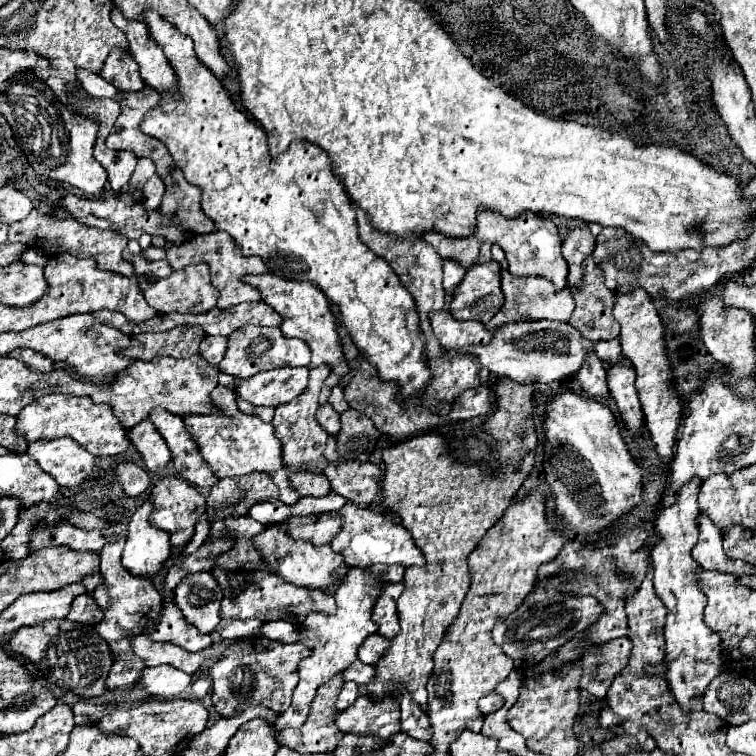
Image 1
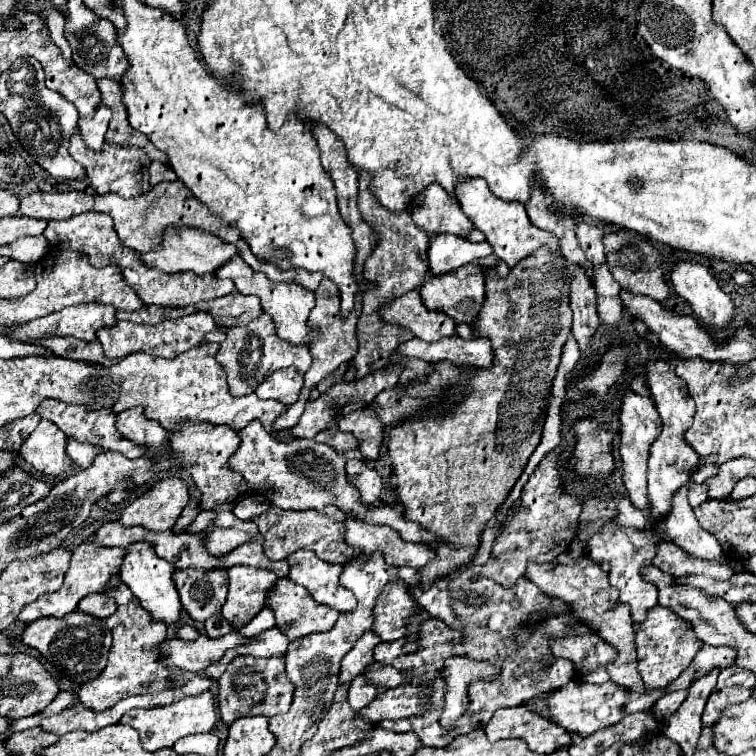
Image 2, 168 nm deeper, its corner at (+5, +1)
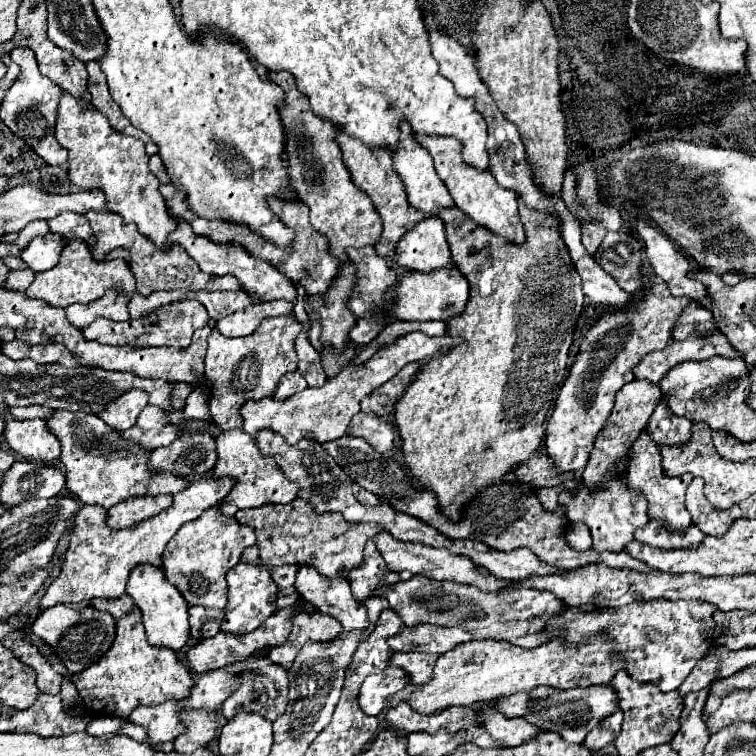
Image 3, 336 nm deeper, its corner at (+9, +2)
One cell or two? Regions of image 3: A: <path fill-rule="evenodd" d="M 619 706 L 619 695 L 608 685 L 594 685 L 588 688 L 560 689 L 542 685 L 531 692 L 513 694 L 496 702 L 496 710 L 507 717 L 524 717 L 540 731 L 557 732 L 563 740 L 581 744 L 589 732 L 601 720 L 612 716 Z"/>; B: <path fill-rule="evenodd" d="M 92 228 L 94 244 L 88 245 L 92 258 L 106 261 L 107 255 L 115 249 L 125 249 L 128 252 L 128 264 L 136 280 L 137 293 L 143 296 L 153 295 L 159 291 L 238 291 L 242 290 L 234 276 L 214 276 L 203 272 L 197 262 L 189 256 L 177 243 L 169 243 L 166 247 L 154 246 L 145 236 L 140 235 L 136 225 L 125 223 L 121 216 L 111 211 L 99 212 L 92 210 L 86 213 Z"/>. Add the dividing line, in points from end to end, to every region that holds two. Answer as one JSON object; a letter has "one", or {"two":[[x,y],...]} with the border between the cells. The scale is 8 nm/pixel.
{"A":"one","B":"one"}

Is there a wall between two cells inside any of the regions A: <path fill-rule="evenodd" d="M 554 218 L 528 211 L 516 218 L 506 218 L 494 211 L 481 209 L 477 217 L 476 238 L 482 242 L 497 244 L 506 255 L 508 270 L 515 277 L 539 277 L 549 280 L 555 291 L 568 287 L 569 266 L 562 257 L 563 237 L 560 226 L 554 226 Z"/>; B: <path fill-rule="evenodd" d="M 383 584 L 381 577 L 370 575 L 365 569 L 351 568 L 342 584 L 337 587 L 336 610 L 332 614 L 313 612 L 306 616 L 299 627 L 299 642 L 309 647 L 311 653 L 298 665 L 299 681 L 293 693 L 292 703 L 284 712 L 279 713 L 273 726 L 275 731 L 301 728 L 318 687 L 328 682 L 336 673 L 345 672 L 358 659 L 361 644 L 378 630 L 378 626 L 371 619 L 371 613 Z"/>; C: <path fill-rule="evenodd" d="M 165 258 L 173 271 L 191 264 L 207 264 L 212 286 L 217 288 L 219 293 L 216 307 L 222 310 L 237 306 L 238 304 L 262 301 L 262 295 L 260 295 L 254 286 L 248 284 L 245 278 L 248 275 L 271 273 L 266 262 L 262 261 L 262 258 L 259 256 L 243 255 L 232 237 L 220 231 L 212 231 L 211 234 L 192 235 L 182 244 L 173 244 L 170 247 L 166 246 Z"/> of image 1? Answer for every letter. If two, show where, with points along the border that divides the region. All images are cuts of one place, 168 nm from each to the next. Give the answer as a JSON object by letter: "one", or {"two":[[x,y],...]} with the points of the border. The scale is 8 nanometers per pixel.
{"A":"one","B":"one","C":"one"}

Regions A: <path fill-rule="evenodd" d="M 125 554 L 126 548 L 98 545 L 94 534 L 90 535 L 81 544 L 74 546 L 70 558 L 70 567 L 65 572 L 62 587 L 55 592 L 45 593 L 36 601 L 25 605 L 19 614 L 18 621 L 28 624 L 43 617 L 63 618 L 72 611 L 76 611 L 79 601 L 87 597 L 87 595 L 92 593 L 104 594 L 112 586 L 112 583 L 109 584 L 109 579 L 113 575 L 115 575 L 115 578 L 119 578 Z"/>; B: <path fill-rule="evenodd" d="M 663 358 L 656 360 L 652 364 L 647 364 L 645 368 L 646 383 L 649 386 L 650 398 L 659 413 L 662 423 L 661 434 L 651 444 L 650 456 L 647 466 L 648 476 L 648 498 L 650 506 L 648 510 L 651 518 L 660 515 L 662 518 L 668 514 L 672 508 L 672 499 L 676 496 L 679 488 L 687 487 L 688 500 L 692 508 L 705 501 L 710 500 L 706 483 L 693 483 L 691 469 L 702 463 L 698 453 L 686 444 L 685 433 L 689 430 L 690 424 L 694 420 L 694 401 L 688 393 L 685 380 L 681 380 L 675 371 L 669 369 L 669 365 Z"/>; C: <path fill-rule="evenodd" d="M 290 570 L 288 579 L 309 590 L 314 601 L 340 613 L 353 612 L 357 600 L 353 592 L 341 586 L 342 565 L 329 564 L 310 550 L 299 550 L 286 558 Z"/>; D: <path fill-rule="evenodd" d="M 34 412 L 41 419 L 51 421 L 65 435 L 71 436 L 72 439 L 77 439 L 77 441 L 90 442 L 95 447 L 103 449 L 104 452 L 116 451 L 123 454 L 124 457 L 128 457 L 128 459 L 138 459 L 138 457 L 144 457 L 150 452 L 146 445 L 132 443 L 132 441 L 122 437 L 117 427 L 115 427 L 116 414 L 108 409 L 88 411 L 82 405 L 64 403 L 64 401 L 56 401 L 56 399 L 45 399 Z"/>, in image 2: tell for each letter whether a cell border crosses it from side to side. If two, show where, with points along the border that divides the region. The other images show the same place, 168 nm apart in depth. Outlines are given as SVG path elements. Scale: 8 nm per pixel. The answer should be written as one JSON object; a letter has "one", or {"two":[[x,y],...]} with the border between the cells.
{"A":"one","B":"one","C":"one","D":"one"}

